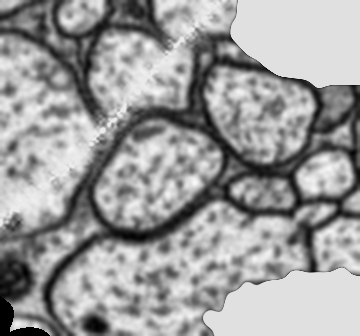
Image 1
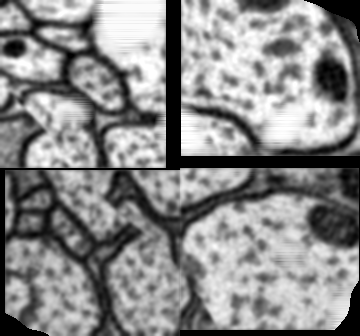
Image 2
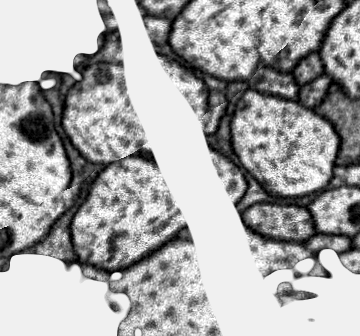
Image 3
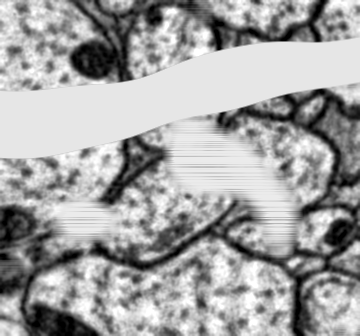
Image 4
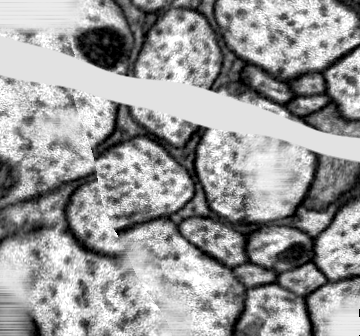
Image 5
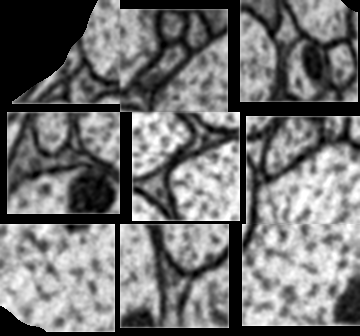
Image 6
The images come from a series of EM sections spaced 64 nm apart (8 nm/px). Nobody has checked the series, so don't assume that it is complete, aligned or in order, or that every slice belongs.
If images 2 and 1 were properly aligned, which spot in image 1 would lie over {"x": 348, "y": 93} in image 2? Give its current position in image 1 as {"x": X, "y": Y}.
{"x": 69, "y": 323}

